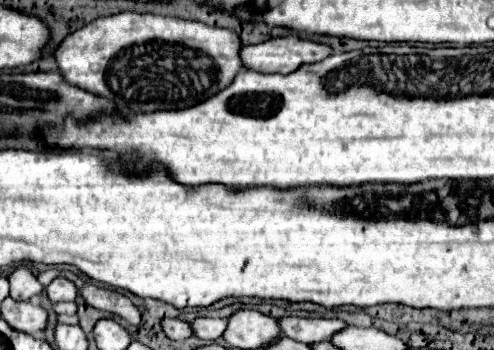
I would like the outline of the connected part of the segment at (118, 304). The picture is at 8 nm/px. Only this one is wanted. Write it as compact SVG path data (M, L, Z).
M50 268L42 274L38 274L38 280L40 284L48 286L54 278L58 276L64 276L68 278L70 282L74 282L78 286L78 292L80 296L84 298L86 304L90 304L92 308L98 308L98 310L106 310L110 314L118 314L120 318L124 318L128 324L134 324L138 326L140 324L140 312L138 308L120 292L116 290L108 290L108 288L98 288L94 284L84 284L76 272L72 270L58 270L58 268Z

